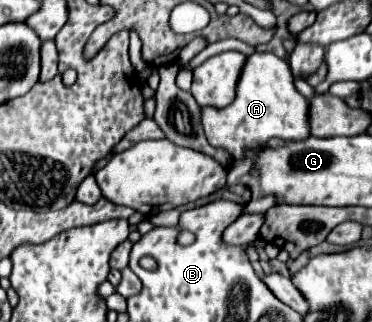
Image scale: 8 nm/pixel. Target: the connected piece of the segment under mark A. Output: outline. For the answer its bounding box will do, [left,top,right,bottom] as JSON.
[200,53,310,161]

